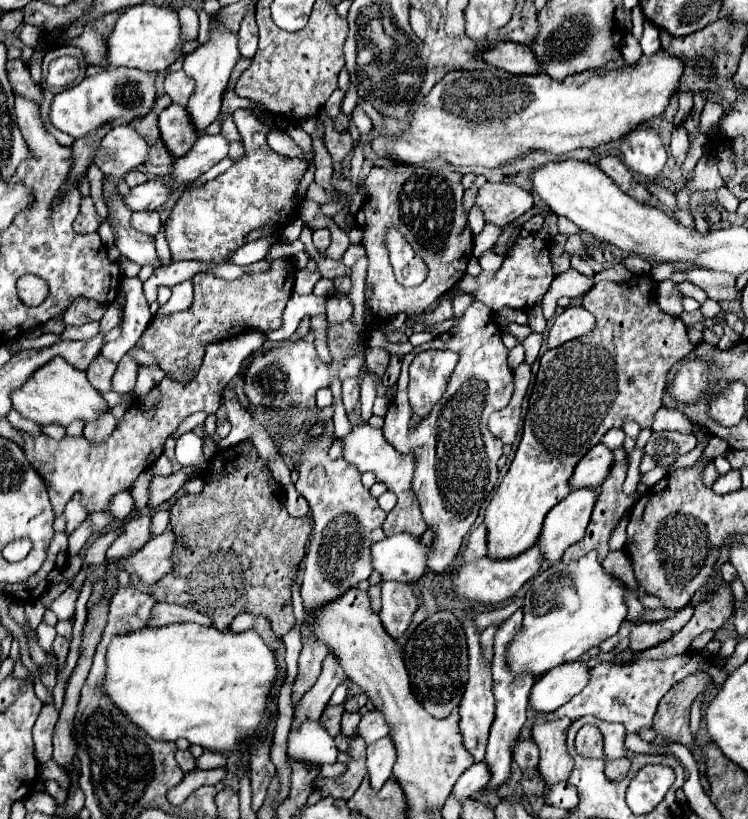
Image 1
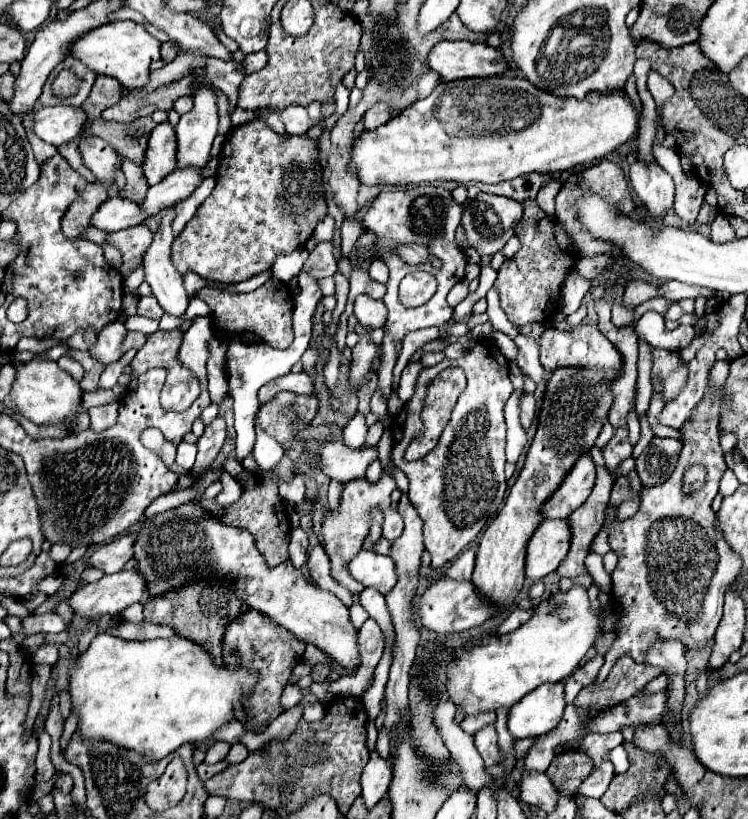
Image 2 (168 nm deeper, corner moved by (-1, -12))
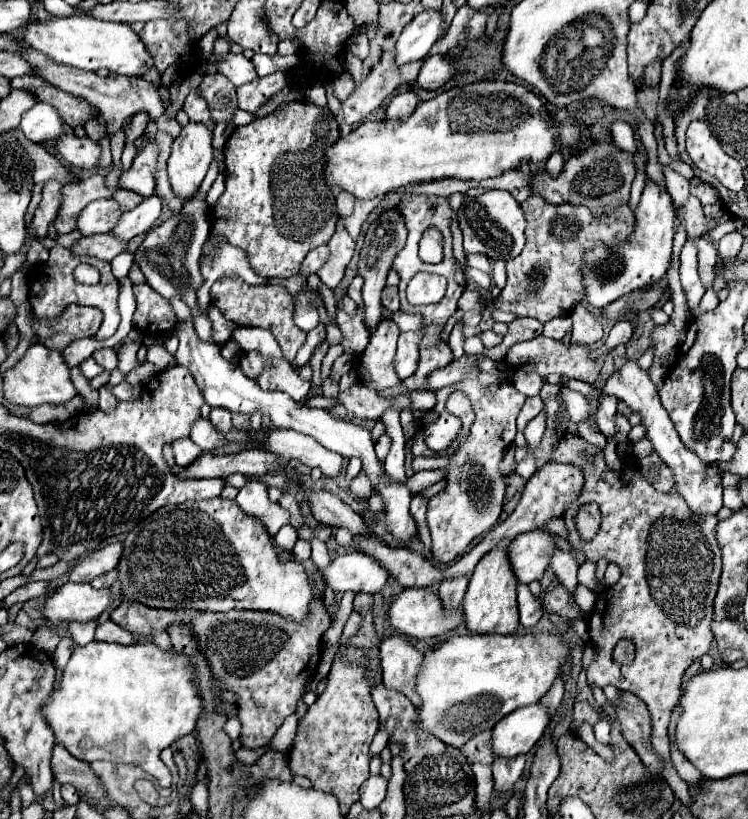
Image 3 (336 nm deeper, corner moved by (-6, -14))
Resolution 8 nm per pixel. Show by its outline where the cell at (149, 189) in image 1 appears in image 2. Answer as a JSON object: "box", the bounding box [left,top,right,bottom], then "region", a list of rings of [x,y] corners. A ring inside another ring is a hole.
{"box":[92,196,146,232],"region":[[[116,196],[100,204],[96,214],[92,216],[92,226],[106,232],[116,232],[130,226],[138,226],[144,220],[146,220],[146,212],[142,212],[140,204]]]}

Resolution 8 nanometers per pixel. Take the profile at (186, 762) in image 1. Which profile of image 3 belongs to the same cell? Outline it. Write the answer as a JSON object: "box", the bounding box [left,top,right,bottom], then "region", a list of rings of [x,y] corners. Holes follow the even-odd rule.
{"box":[237,746,269,764],"region":[[[265,746],[265,748],[255,748],[255,750],[241,748],[241,750],[237,750],[237,758],[241,758],[241,762],[245,762],[245,764],[253,764],[253,762],[259,760],[267,750],[269,750],[267,746]]]}

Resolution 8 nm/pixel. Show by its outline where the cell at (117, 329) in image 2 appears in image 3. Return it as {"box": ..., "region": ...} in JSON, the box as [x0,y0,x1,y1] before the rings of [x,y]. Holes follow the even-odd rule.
{"box":[117,342,139,374],"region":[[[129,342],[129,344],[121,344],[121,350],[117,352],[119,356],[119,370],[123,374],[131,372],[139,362],[137,362],[137,350],[139,350],[139,344],[137,342]]]}

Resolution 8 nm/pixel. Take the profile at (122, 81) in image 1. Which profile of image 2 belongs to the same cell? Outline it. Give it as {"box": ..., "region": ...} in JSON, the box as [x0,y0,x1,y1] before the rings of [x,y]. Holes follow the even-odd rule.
{"box":[34,106,86,146],"region":[[[38,106],[34,132],[48,144],[60,146],[74,142],[82,134],[86,110],[82,106]]]}

